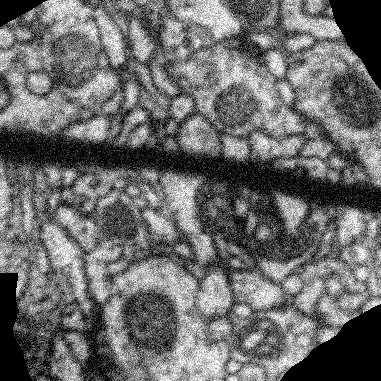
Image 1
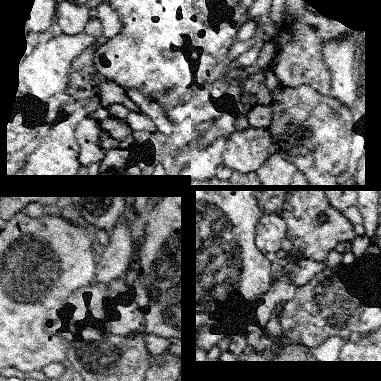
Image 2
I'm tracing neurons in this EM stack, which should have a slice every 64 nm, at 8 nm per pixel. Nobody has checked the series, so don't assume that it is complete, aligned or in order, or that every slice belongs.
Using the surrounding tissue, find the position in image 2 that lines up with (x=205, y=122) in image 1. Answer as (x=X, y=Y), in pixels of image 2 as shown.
(x=268, y=134)

